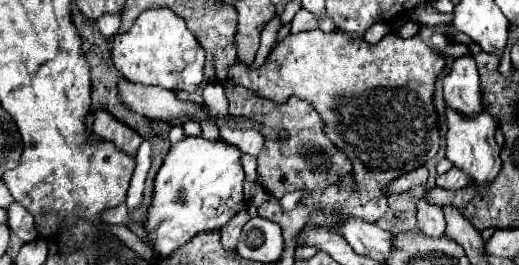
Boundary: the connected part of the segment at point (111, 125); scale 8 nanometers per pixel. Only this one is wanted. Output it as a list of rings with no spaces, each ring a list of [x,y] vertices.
[[[102,109],[94,111],[94,115],[96,115],[96,123],[94,123],[92,131],[98,139],[114,143],[114,147],[120,149],[126,155],[136,155],[138,153],[138,147],[142,145],[144,139],[136,131],[128,129],[124,123],[116,121],[110,113],[106,113]]]

